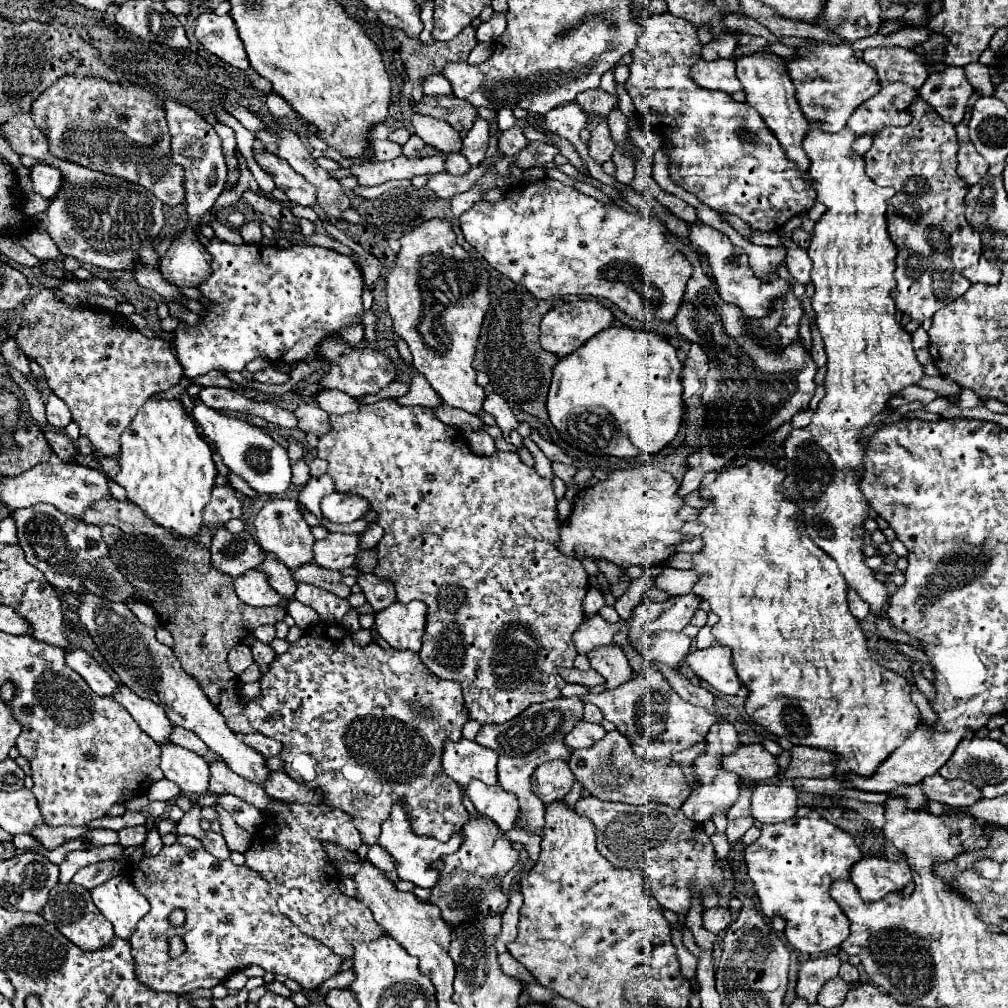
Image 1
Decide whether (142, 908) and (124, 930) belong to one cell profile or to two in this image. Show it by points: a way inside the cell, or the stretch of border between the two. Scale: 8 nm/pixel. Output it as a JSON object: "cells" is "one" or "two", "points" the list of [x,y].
{"cells":"one","points":[[124,915],[123,930]]}

